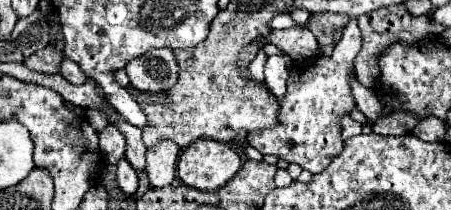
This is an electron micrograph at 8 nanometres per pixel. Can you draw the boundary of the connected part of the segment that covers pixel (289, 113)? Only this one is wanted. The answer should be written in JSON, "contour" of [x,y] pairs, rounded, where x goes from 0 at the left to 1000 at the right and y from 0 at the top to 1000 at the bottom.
{"contour":[[[780,86],[763,133],[754,200],[741,219],[736,267],[692,267],[674,295],[652,295],[634,457],[621,467],[621,600],[612,600],[612,619],[585,619],[585,638],[554,638],[550,676],[568,695],[576,733],[608,733],[634,771],[665,781],[692,829],[714,819],[763,705],[754,571],[789,514],[776,371],[798,229],[798,133],[789,86]]]}

